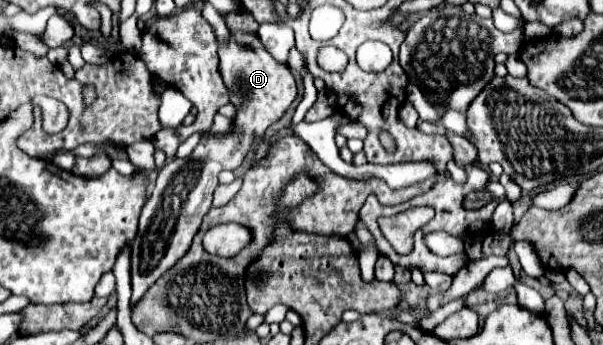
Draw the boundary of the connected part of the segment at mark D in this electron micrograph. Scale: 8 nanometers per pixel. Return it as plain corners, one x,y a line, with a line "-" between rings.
231,31
229,43
219,45
219,59
219,73
229,87
231,103
239,109
235,117
235,129
231,135
225,137
201,137
199,145
187,159
175,159
159,171
155,189
139,217
137,237
133,239
131,307
165,271
169,271
189,251
203,215
211,209
219,171
237,169
251,149
255,137
263,137
267,127
273,125
289,109
297,95
293,75
287,71
285,65
277,63
261,47
261,41
255,33

